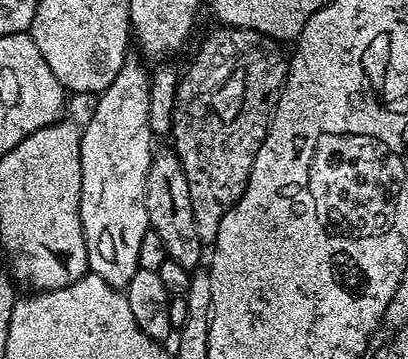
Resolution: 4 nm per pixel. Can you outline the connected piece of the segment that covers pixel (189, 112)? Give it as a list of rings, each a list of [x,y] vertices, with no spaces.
[[[217,27],[198,49],[194,62],[181,74],[174,104],[172,148],[177,153],[188,179],[192,195],[192,211],[196,215],[196,235],[203,243],[213,243],[220,231],[224,215],[242,198],[252,171],[252,163],[262,141],[270,132],[270,119],[278,105],[278,95],[286,86],[287,54],[282,54],[279,42],[255,29]]]

